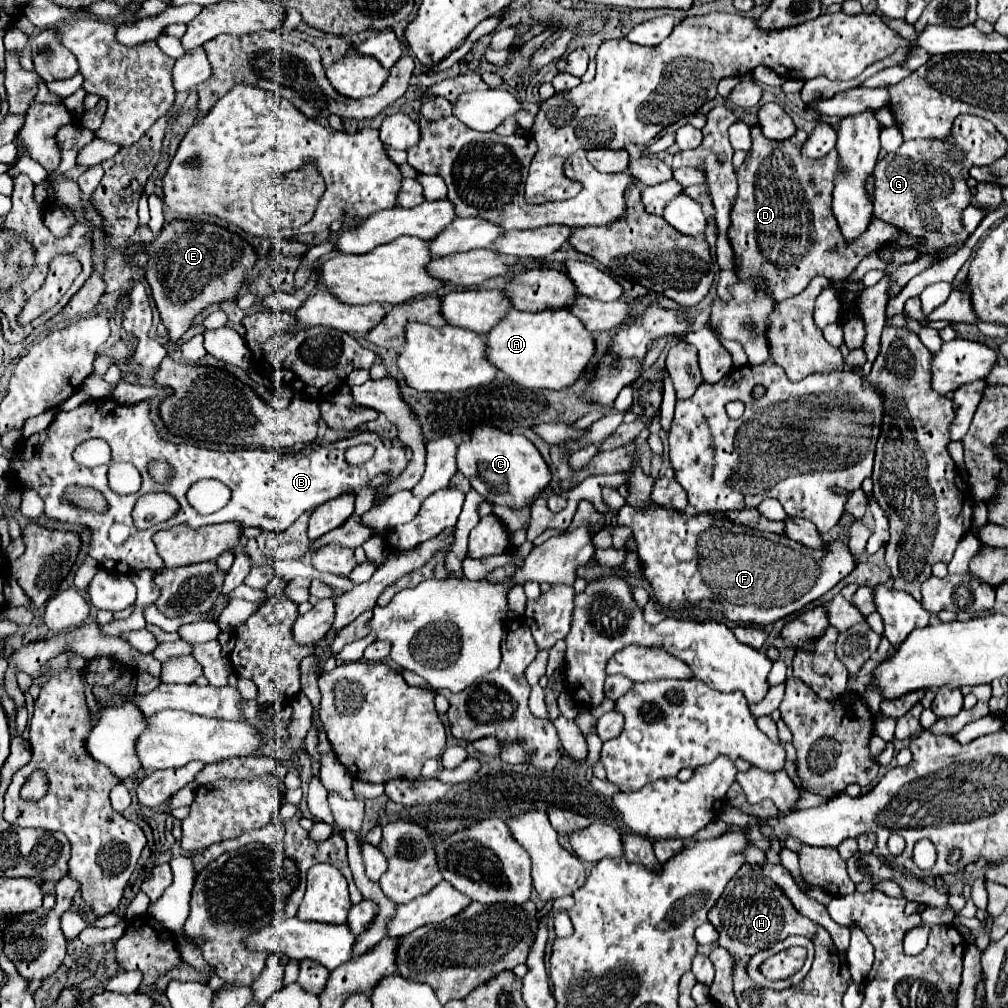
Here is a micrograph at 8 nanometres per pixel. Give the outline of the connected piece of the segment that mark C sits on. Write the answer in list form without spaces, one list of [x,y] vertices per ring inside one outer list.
[[[475,427],[469,441],[463,441],[457,449],[457,469],[471,481],[471,487],[485,497],[491,505],[505,505],[509,509],[525,509],[531,507],[533,501],[549,487],[551,471],[537,447],[525,439],[523,435],[509,435],[495,427]]]

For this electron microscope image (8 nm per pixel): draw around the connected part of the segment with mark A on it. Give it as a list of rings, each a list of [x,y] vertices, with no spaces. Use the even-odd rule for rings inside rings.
[[[511,309],[487,335],[487,359],[525,389],[563,389],[573,385],[595,351],[593,335],[567,309],[527,313]]]

